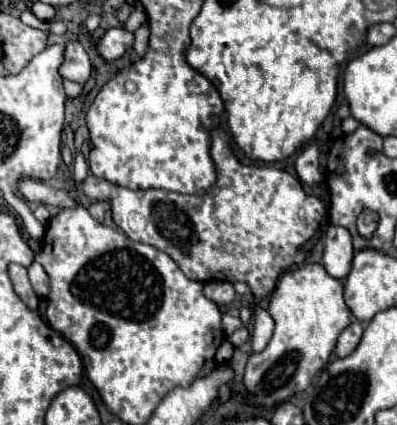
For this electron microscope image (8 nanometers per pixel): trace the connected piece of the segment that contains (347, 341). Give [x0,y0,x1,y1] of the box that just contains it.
[335,321,363,357]

